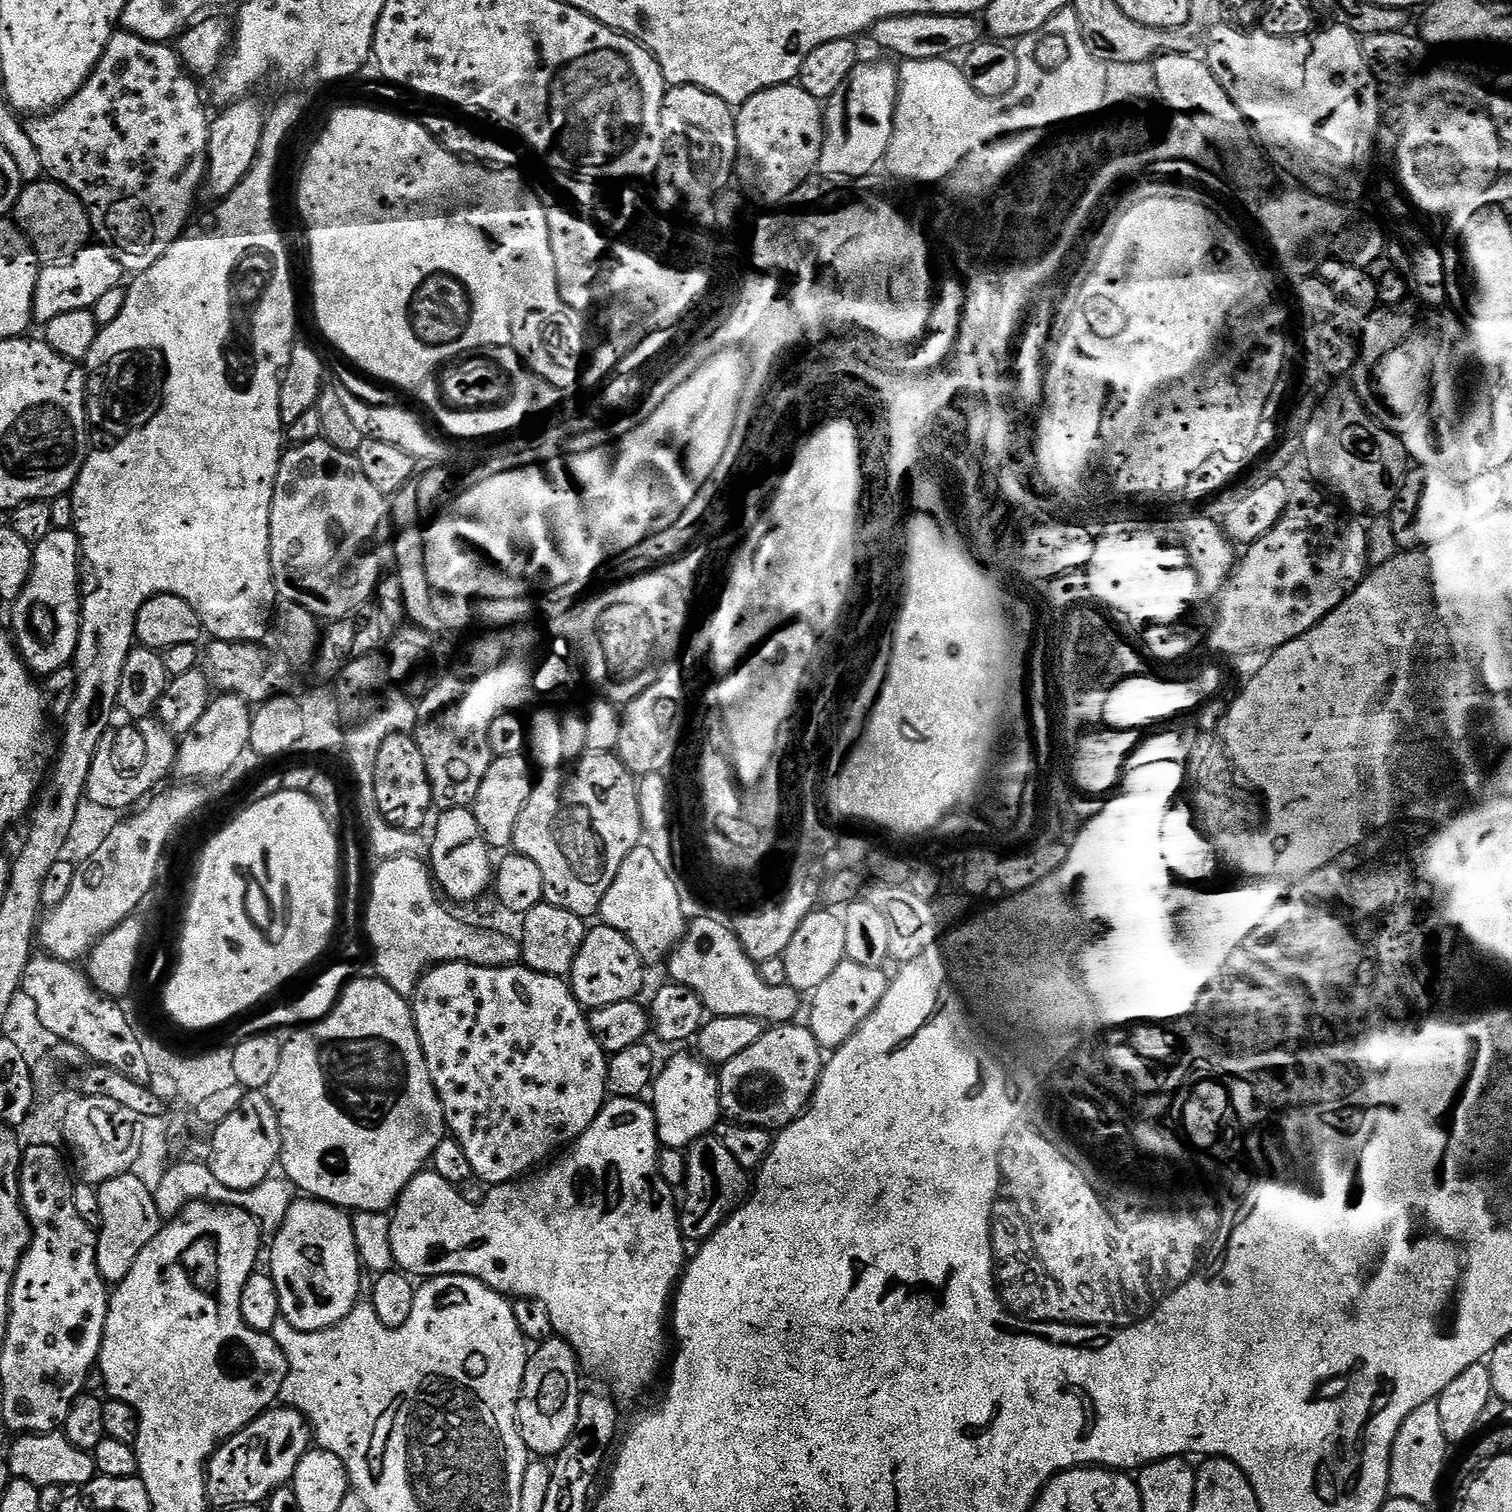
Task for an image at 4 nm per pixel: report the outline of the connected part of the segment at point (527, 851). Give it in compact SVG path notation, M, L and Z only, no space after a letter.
M597 752L595 754L584 754L575 762L563 768L550 768L543 773L544 777L537 779L532 786L532 793L526 802L526 806L522 810L522 814L518 814L518 822L514 826L514 838L512 839L512 848L519 855L530 858L530 862L535 862L538 870L542 870L542 878L544 879L544 900L549 904L558 906L562 910L570 910L570 914L578 914L585 918L595 917L600 911L600 903L602 898L606 898L606 890L610 890L610 886L614 882L614 878L618 874L618 870L622 866L622 862L626 858L626 854L630 854L630 850L634 850L641 843L642 827L639 814L639 802L637 794L637 777L628 771L628 767L621 762L619 756L606 752Z

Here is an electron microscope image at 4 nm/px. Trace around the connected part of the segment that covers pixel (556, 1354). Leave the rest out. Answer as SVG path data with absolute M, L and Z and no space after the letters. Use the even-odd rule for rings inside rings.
M562 1339L545 1340L537 1348L540 1349L537 1352L535 1349L528 1358L516 1407L516 1423L520 1425L520 1436L533 1457L555 1458L575 1434L582 1393L582 1365L575 1350Z

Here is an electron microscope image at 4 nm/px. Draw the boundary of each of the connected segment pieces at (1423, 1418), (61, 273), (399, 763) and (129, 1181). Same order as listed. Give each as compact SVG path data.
M1436 1400L1418 1406L1418 1410L1414 1410L1414 1414L1410 1414L1406 1422L1402 1422L1398 1438L1392 1447L1388 1475L1391 1495L1431 1505L1436 1496L1436 1487L1440 1484L1440 1475L1444 1472L1444 1459L1447 1458L1448 1451L1450 1445L1442 1434L1442 1417L1438 1415Z
M89 246L77 256L63 262L52 262L41 267L38 286L34 294L32 315L41 325L48 325L58 314L70 314L70 310L91 310L108 291L121 287L126 273L116 261L111 250L103 246Z
M393 732L381 744L377 756L374 778L376 806L384 820L407 832L420 832L428 820L428 811L433 811L432 787L426 774L426 762L422 762L422 750L418 750L415 735Z
M135 1174L118 1175L99 1185L100 1226L96 1241L96 1265L103 1279L110 1284L124 1280L133 1269L138 1254L161 1230L162 1215L155 1205L153 1189L144 1185Z

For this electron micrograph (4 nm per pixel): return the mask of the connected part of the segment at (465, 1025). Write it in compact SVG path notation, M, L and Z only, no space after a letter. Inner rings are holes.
M462 962L437 964L421 976L420 981L416 984L415 992L410 997L410 1003L412 1017L416 1023L416 1033L426 1058L426 1066L430 1070L432 1085L444 1111L444 1123L447 1131L450 1133L451 1139L457 1140L462 1146L462 1150L466 1150L466 1159L470 1161L472 1175L477 1181L479 1179L485 1180L485 1185L495 1186L509 1183L531 1173L533 1169L543 1165L549 1159L547 1156L555 1148L561 1147L560 1149L563 1149L577 1140L592 1125L594 1118L604 1107L606 1097L609 1095L609 1057L604 1049L598 1046L598 1042L588 1025L585 1009L581 1008L580 1003L576 1001L576 996L573 994L567 979L559 976L547 976L541 972L535 972L533 968L527 966L483 968Z

